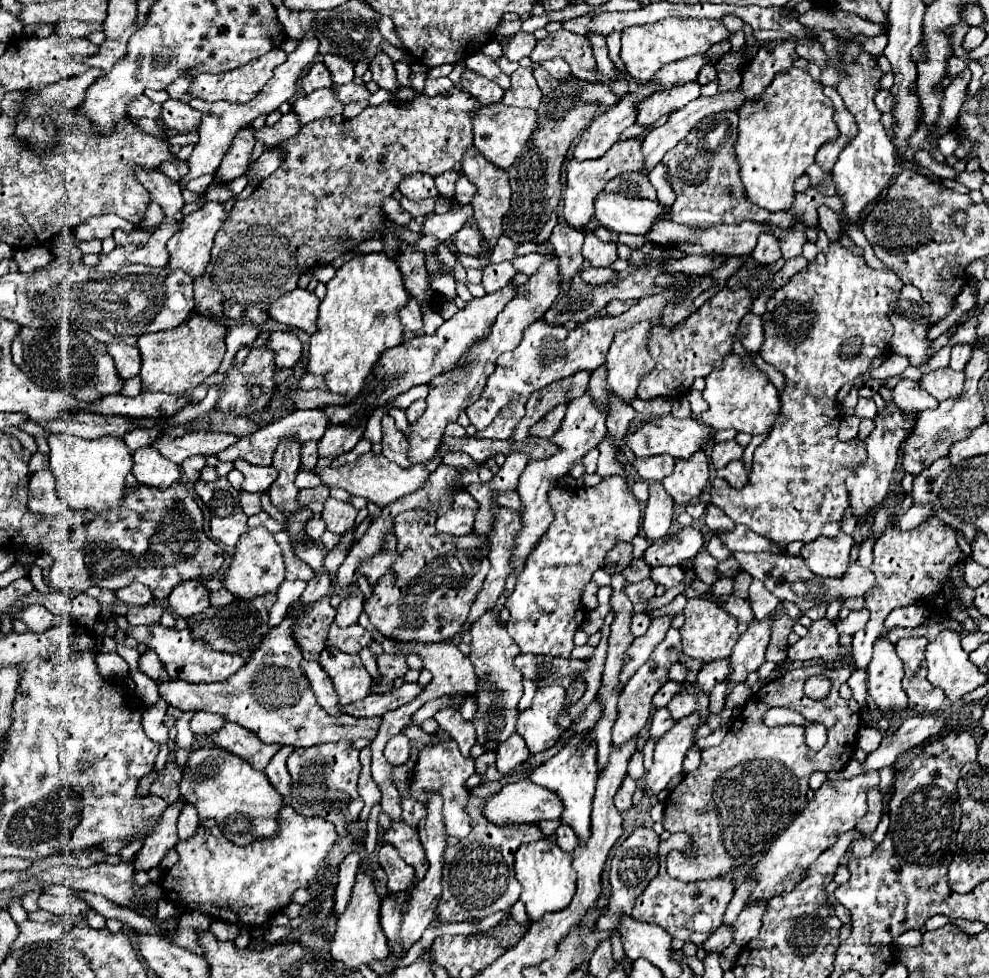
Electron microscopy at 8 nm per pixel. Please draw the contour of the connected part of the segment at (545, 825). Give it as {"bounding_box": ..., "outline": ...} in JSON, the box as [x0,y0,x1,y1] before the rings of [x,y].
{"bounding_box":[537,820,561,838],"outline":[[[543,820],[543,822],[537,822],[539,826],[539,832],[543,834],[543,838],[551,838],[555,834],[555,830],[561,826],[561,820]]]}

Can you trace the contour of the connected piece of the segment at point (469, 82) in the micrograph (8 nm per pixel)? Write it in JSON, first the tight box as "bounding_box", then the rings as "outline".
{"bounding_box":[461,68,491,104],"outline":[[[467,68],[461,76],[461,84],[463,84],[463,90],[467,90],[469,94],[475,94],[475,98],[481,98],[481,102],[485,104],[491,102],[491,80]]]}

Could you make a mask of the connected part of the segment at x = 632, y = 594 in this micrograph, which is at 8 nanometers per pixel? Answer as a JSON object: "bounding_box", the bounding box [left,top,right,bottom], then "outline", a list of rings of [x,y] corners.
{"bounding_box":[625,578,655,604],"outline":[[[647,578],[647,580],[641,580],[641,582],[629,584],[625,588],[625,594],[631,598],[633,604],[647,602],[647,600],[651,600],[655,596],[655,582],[651,582],[651,578]]]}

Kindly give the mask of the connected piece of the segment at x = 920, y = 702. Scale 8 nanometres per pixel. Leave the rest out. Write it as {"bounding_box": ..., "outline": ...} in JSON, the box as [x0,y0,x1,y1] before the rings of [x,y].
{"bounding_box":[895,638,945,714],"outline":[[[903,638],[895,644],[899,658],[905,664],[905,692],[909,696],[909,708],[917,714],[931,714],[941,710],[945,694],[927,682],[927,664],[925,664],[925,648],[927,638]]]}

